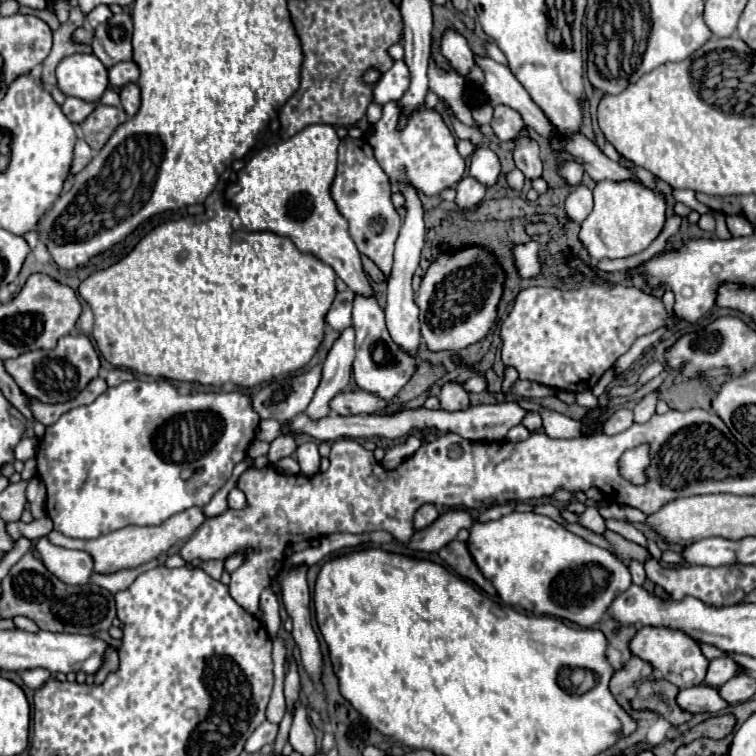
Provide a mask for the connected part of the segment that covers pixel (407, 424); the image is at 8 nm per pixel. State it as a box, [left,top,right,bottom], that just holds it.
[268,403,526,463]

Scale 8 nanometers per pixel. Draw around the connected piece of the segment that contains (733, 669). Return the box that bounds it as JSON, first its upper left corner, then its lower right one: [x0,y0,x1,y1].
[704,657,738,687]

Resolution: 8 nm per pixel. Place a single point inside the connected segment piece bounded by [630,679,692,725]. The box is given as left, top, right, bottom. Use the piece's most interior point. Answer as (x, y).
(658, 696)

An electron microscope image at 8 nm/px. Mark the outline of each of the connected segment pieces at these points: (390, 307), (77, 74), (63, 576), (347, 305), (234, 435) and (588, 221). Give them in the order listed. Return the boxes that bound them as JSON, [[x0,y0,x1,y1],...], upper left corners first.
[[384,185,424,355],[56,53,108,101],[36,537,94,585],[326,289,354,331],[36,379,260,539],[580,181,666,259]]

